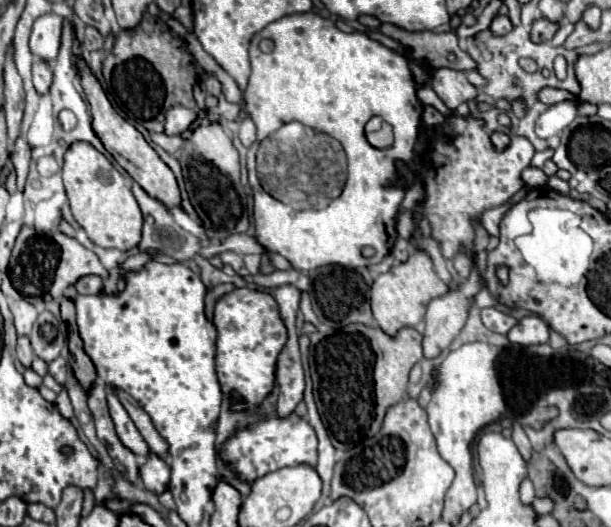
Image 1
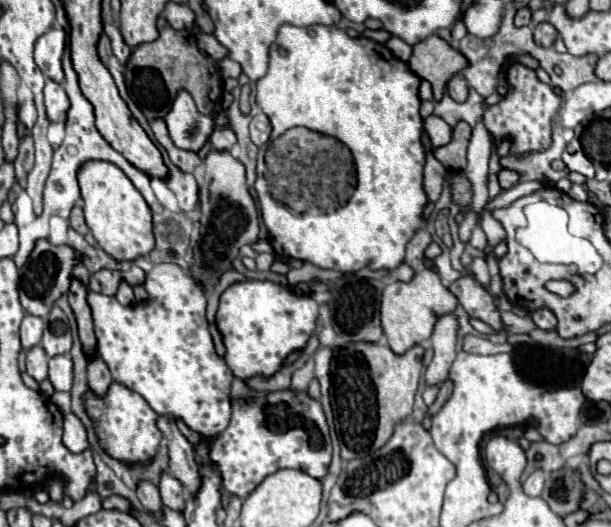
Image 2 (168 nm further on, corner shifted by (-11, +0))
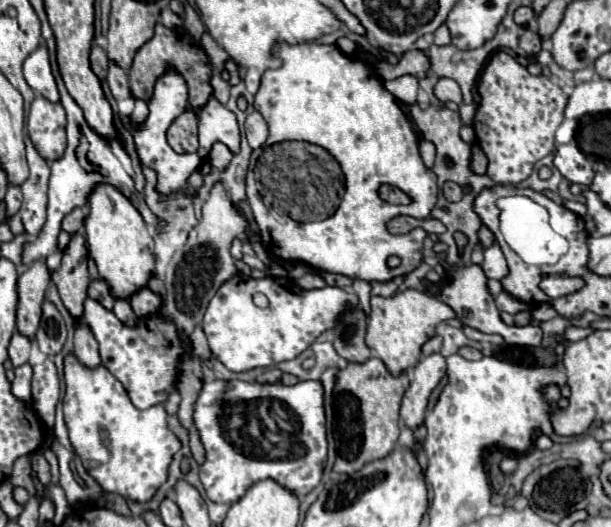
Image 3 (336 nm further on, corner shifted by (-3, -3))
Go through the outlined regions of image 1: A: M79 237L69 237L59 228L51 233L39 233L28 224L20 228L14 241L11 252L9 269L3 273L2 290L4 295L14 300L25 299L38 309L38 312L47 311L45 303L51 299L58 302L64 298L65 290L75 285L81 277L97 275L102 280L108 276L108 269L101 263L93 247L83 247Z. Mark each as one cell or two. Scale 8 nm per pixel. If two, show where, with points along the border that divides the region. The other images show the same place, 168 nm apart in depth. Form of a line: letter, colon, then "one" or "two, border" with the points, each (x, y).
A: one

